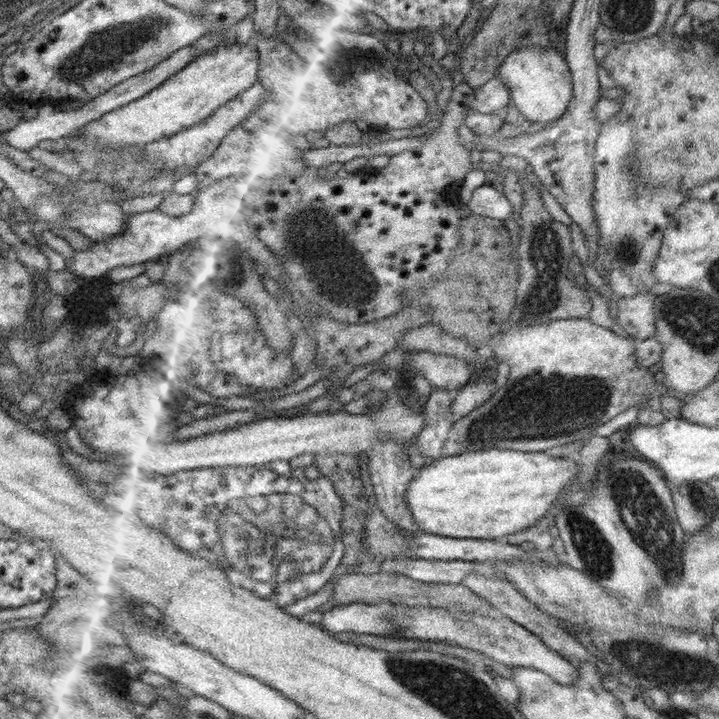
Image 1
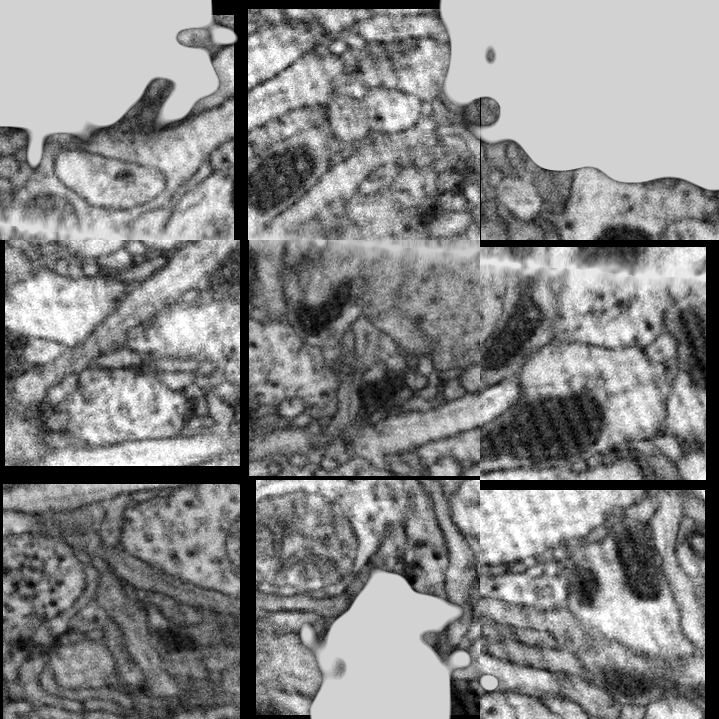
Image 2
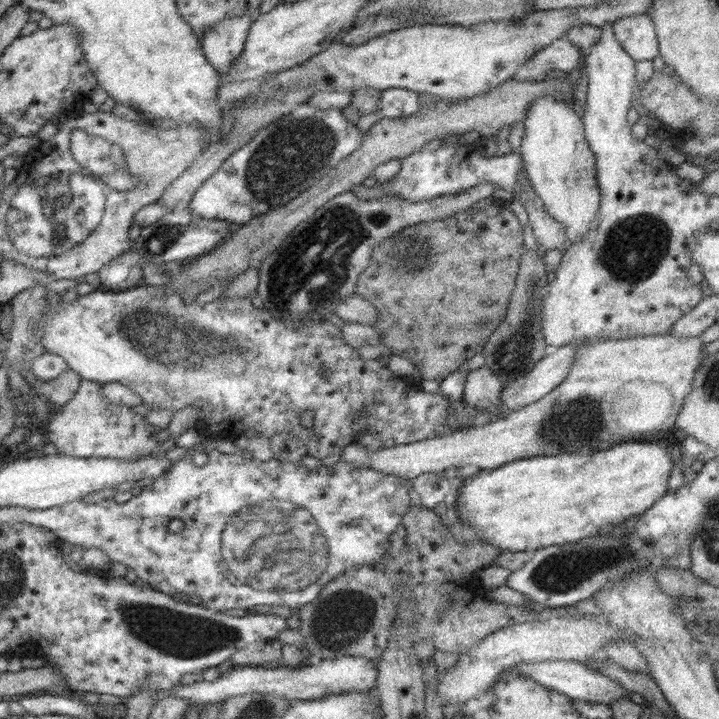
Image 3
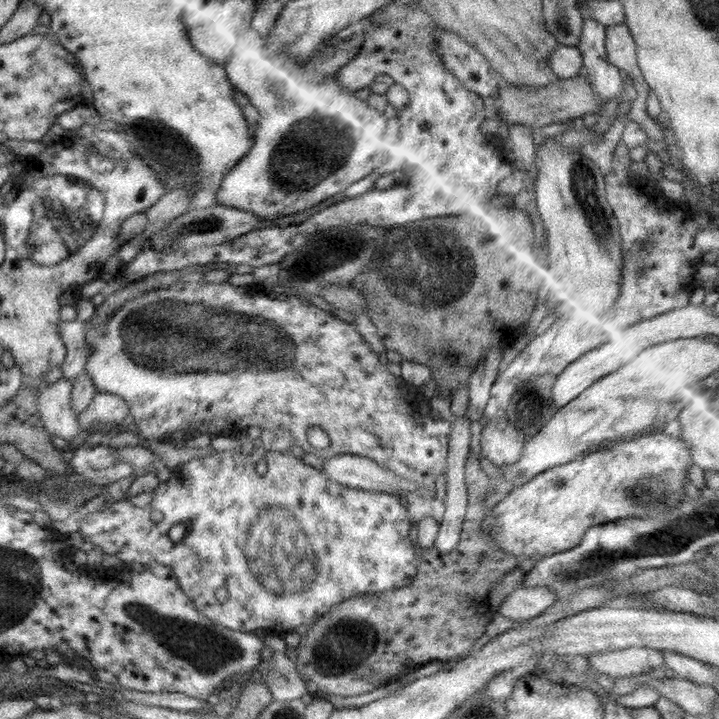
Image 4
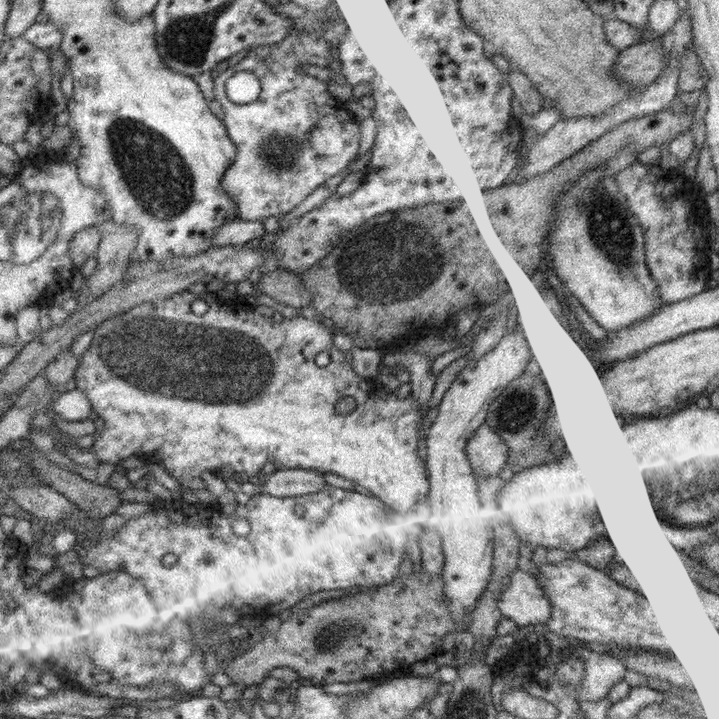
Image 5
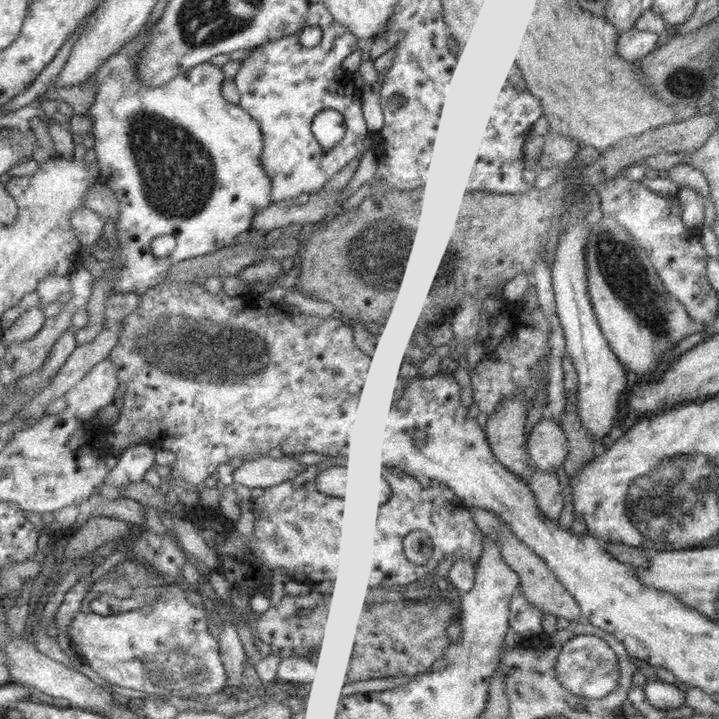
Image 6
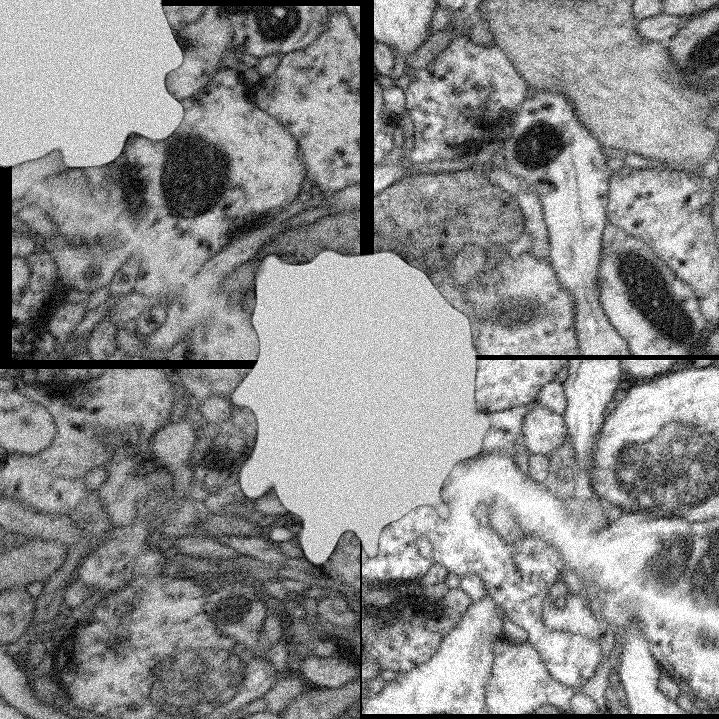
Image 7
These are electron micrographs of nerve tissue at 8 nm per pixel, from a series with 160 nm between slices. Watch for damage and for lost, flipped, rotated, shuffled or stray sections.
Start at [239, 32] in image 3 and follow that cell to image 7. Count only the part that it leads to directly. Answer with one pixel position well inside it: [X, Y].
[319, 93]

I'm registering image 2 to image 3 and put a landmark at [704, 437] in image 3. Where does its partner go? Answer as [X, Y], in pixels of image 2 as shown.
[699, 445]

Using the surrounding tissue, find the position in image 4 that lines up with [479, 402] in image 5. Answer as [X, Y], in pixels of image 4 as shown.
[514, 415]

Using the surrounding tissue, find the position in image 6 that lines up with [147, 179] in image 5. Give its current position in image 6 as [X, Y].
[161, 165]

